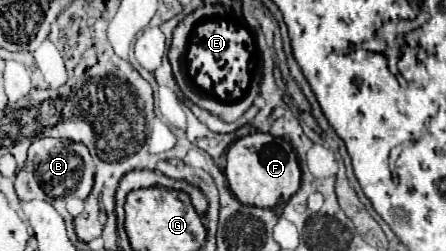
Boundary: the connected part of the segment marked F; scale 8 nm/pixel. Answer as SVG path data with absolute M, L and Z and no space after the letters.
M252 132L236 140L228 150L228 162L224 174L228 178L230 190L242 204L258 208L274 208L280 202L288 202L290 196L300 188L300 166L292 144L284 138L274 138L272 134Z

